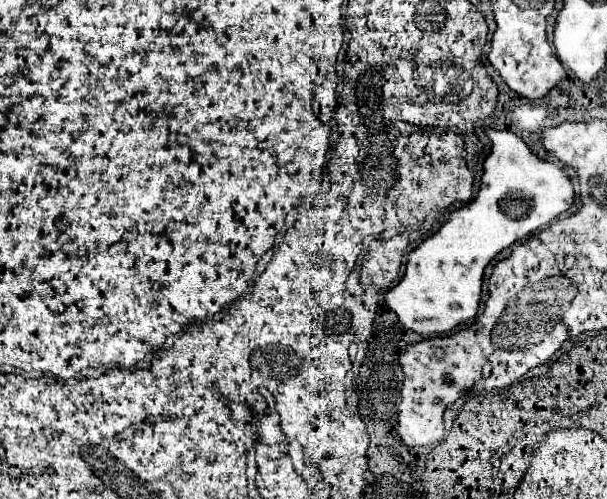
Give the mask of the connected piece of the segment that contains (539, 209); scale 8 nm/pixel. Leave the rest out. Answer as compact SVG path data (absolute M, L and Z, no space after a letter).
M486 129L486 135L492 143L492 149L490 155L484 159L484 175L476 199L466 203L462 209L454 211L450 219L440 227L438 233L428 237L408 255L406 273L402 281L396 287L388 289L384 295L388 309L392 309L398 315L398 321L406 329L426 337L448 333L454 327L472 321L480 307L480 291L482 291L482 277L486 265L502 249L528 237L532 231L544 229L554 217L568 211L570 205L574 203L574 187L568 175L564 173L564 169L534 157L528 145L510 131Z

